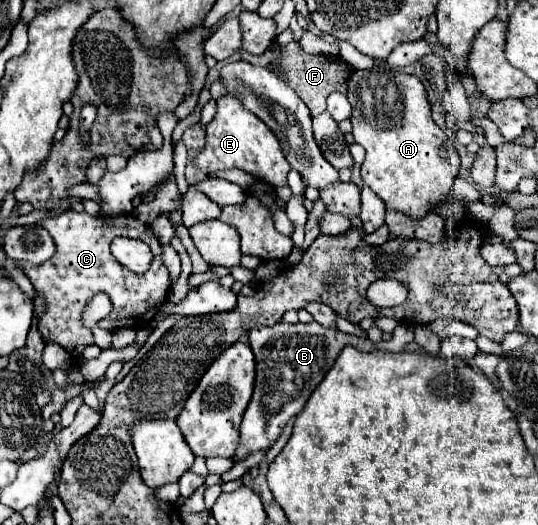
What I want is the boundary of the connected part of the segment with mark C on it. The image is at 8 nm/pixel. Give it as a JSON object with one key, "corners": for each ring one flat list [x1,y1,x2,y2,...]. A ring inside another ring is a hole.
{"corners":[[66,210,54,218,44,218,40,220,40,224,46,226,46,230,50,232,56,244,56,254,40,266,28,262,18,262,18,266,20,270,24,270,36,292,46,302,46,310,38,320,38,330,44,342,64,346,78,362,82,346,94,342,92,330,80,322,80,314,96,292,106,292,114,304,112,314,98,322,100,328,116,330,116,328,150,326,150,320,168,300,172,278,168,268,160,260,160,242,148,224,140,222,134,214,110,218,110,216,90,216,88,212,74,212,74,210],[116,236,136,238,148,244,148,248,154,254,154,260,144,274,136,274,126,266,120,266,120,262,112,258,110,242]]}

